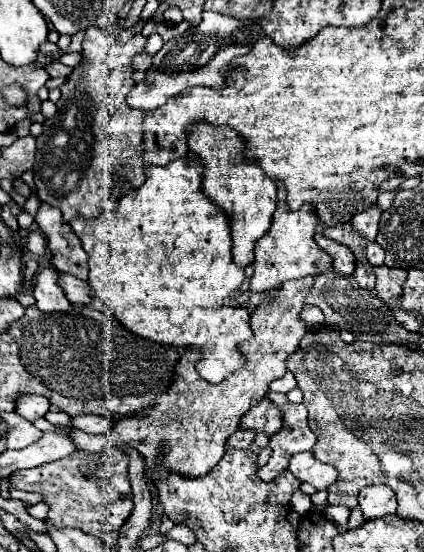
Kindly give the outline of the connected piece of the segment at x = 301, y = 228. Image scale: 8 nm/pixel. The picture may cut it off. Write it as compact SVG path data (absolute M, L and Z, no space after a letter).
M277 183L277 211L273 215L273 223L271 223L269 233L263 235L255 245L255 263L253 263L255 275L251 277L249 290L241 296L233 298L236 306L246 307L255 291L279 289L289 279L321 275L323 271L327 271L331 267L333 259L325 251L321 251L317 247L317 243L313 241L315 227L317 227L317 215L313 213L313 207L305 205L293 213L293 211L289 211L289 207L285 203L285 195L287 195L285 187L281 183Z

